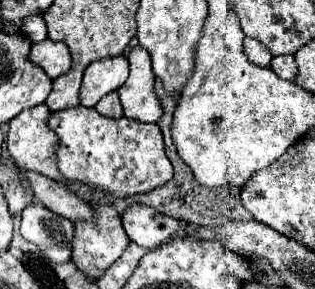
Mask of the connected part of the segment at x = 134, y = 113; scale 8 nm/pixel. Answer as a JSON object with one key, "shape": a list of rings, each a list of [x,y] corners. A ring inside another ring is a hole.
{"shape":[[[137,46],[137,54],[131,54],[131,74],[127,82],[117,90],[127,118],[139,122],[159,122],[163,106],[153,90],[155,74],[151,70],[149,52]]]}

